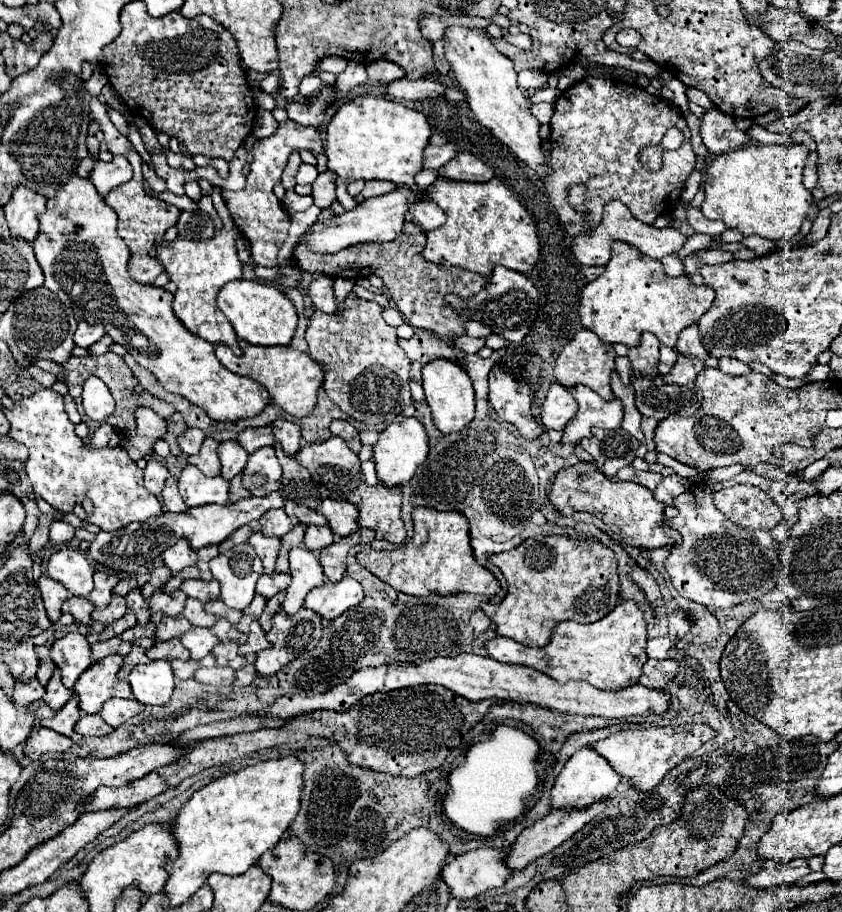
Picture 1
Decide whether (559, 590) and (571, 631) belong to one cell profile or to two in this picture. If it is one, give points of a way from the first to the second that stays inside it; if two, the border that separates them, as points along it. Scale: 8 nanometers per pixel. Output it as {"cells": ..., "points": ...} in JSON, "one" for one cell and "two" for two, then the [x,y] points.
{"cells":"two","points":[[535,647],[547,645],[553,628],[562,621],[572,620],[578,623],[590,624],[599,621],[608,614]]}

